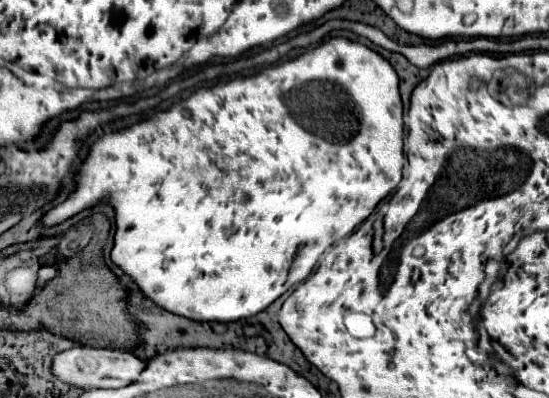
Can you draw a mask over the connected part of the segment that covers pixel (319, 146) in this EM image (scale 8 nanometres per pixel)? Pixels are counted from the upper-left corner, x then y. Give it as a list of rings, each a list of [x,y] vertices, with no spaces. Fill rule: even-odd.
[[[335,36],[293,60],[265,66],[261,72],[245,78],[217,82],[213,86],[199,88],[189,98],[175,102],[165,112],[157,112],[151,118],[139,120],[137,124],[103,134],[91,148],[87,158],[81,162],[81,168],[75,172],[73,194],[47,210],[39,220],[41,226],[53,228],[63,224],[65,220],[77,216],[83,210],[91,210],[99,204],[107,204],[115,210],[115,244],[111,248],[111,262],[121,268],[125,276],[129,276],[137,288],[149,298],[155,306],[179,314],[183,318],[195,322],[237,322],[243,318],[251,318],[273,304],[285,290],[293,284],[305,280],[319,256],[335,242],[349,236],[361,222],[365,222],[375,206],[401,182],[403,178],[403,102],[399,96],[399,78],[393,66],[375,50],[365,44],[347,40],[343,36]]]

